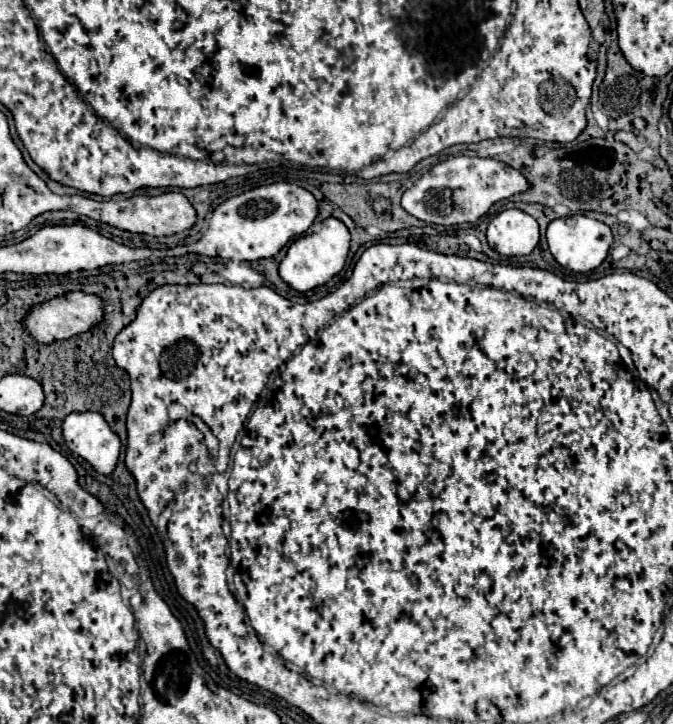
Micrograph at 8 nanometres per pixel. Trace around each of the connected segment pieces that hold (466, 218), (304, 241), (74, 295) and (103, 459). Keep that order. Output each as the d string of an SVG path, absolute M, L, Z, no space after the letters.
M454 156L436 164L410 190L406 190L402 194L402 208L418 220L424 220L426 224L452 226L476 222L488 212L494 202L510 198L512 194L524 190L528 190L528 182L524 180L524 176L504 162L498 162L494 158Z
M330 216L322 222L318 232L300 236L288 248L284 260L280 262L280 276L288 286L292 286L298 292L306 292L306 290L312 290L316 286L322 286L342 270L342 266L346 262L346 256L348 256L348 248L350 248L348 228L338 218Z
M80 290L66 292L62 296L56 296L52 300L46 300L42 304L32 306L26 316L22 318L22 328L28 332L38 344L52 344L58 340L68 340L78 334L84 334L98 326L104 318L104 302L98 294L86 294Z
M98 412L68 414L62 422L62 436L68 450L82 456L98 474L112 474L120 456L120 440L104 416Z

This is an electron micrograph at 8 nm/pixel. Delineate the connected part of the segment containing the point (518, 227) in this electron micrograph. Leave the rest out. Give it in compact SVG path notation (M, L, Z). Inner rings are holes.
M504 210L488 224L486 238L502 256L526 256L538 246L538 222L522 210Z

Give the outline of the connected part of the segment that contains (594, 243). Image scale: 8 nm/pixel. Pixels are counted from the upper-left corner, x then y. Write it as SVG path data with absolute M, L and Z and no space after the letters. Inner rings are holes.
M570 216L570 218L552 220L546 228L546 240L558 264L570 268L572 272L590 272L596 266L600 266L608 256L608 250L612 246L612 232L600 220L588 216Z

